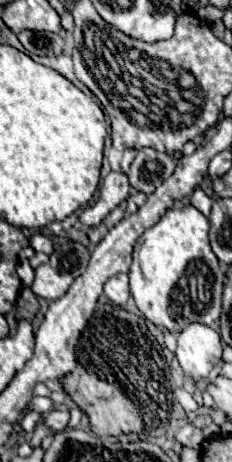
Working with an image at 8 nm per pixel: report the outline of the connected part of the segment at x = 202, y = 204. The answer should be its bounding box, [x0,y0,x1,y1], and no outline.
[190,188,212,216]

